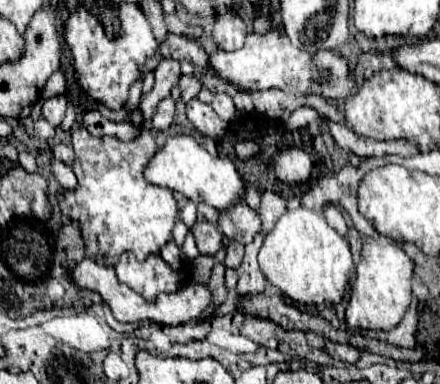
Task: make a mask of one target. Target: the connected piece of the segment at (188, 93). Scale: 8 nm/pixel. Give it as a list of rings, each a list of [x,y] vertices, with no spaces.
[[[182,76],[180,82],[178,82],[178,88],[180,88],[180,92],[182,92],[182,100],[188,102],[188,100],[192,100],[192,98],[200,92],[202,84],[200,84],[194,76]]]

